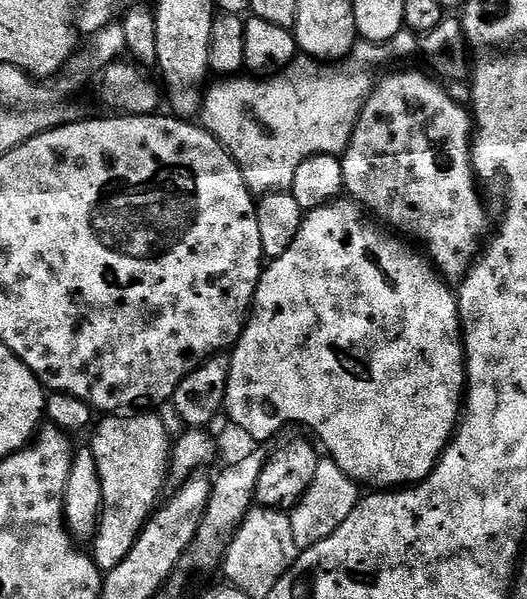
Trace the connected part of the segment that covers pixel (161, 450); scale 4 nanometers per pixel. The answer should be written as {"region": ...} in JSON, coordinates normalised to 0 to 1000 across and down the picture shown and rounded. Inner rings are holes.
{"region":[[[252,691],[201,693],[194,699],[199,703],[175,716],[173,746],[180,778],[188,778],[192,806],[192,866],[184,871],[184,891],[173,903],[173,927],[194,957],[209,955],[226,945],[226,938],[233,938],[233,932],[241,932],[241,925],[249,925],[249,912],[256,912],[277,868],[290,860],[307,833],[304,828],[313,815],[313,793],[319,796],[324,788],[324,726],[313,716],[311,705],[298,694],[245,693]]]}

